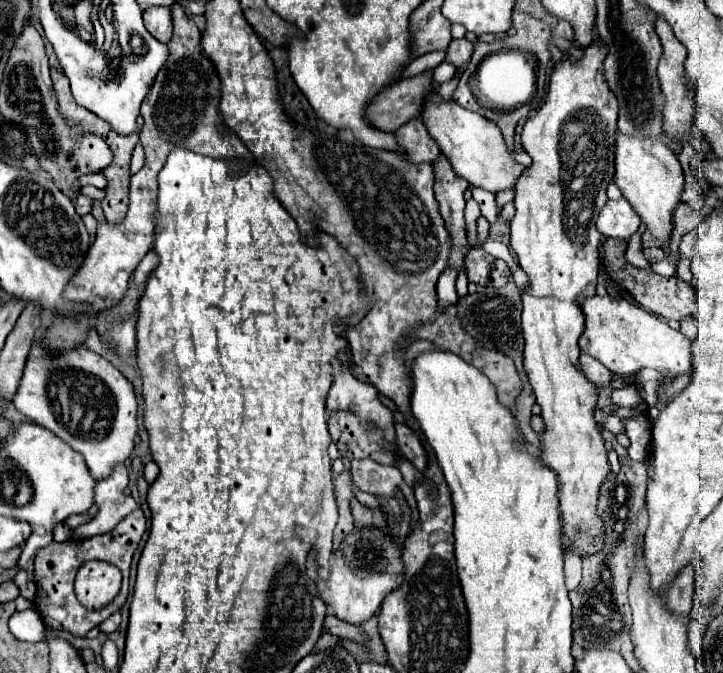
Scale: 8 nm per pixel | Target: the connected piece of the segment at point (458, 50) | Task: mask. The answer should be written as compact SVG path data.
M452 39L452 45L446 51L446 61L452 63L460 71L472 57L472 49L474 45L468 39Z

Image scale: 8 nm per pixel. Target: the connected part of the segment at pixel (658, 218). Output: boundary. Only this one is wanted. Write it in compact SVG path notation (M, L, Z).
M616 135L616 175L614 183L622 191L624 199L634 207L640 215L644 227L656 241L664 241L666 247L672 239L674 229L674 209L680 203L684 191L684 173L676 153L662 141L662 137L632 137L632 135Z

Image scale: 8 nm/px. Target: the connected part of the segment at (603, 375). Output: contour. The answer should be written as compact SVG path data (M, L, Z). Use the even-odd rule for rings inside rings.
M588 353L580 355L580 367L586 373L586 379L590 383L596 383L598 387L608 387L610 385L610 371L600 361L590 357Z

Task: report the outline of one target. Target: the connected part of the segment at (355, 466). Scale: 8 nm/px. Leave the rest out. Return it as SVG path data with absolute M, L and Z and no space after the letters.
M352 459L350 471L354 475L354 485L360 491L368 491L370 494L390 498L396 489L402 489L407 504L411 508L416 508L414 491L404 483L396 467L380 465L370 459Z

